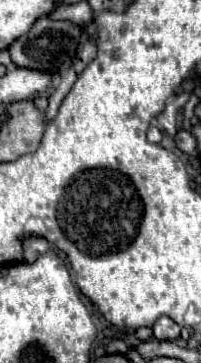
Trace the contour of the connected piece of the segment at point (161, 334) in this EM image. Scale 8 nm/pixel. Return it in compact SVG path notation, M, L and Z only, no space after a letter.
M160 317L156 323L154 323L154 337L156 339L178 339L180 337L180 325L174 323L170 317Z

